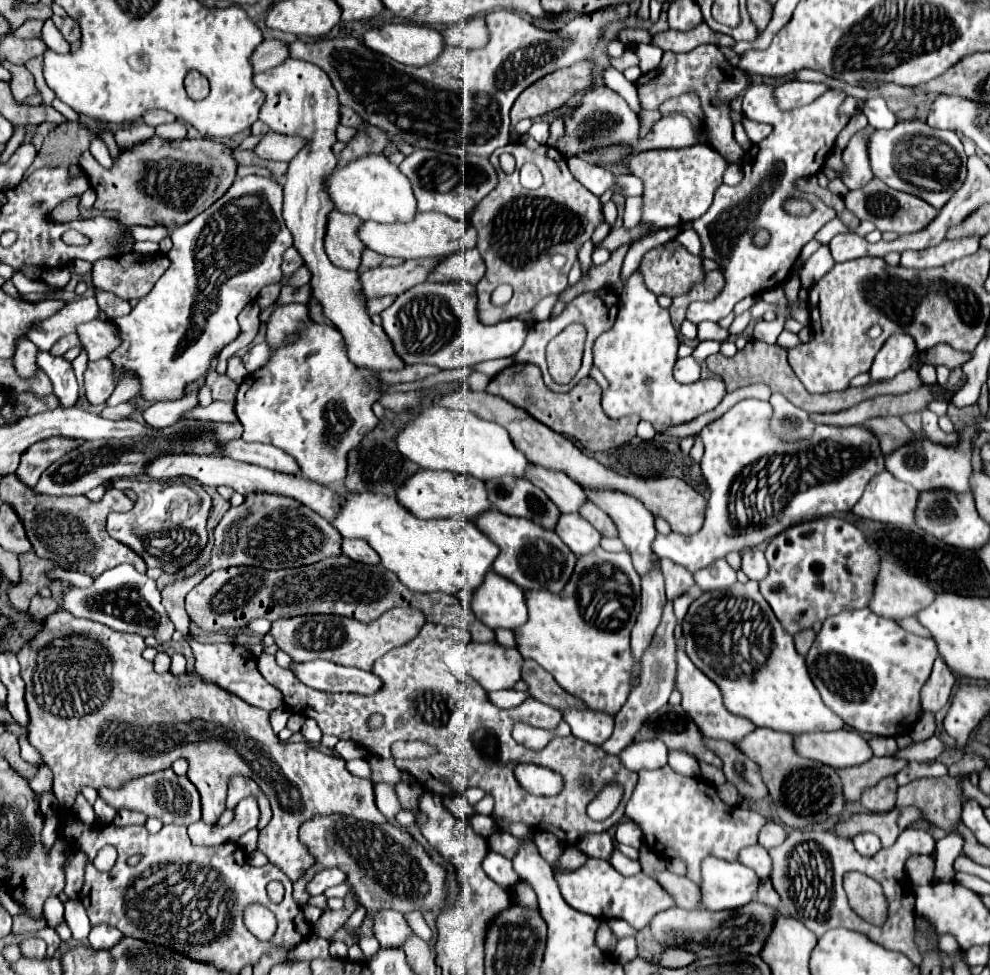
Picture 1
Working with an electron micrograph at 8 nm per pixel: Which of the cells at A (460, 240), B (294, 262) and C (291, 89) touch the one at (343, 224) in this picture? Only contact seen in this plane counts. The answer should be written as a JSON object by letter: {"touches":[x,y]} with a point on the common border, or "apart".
{"A":{"touches":[359,236]},"B":"apart","C":{"touches":[326,251]}}

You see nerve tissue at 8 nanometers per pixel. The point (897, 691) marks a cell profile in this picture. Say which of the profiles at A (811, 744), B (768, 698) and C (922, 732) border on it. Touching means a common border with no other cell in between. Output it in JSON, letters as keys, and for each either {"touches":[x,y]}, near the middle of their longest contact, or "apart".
{"A":{"touches":[856,730]},"B":{"touches":[820,694]},"C":{"touches":[917,722]}}

